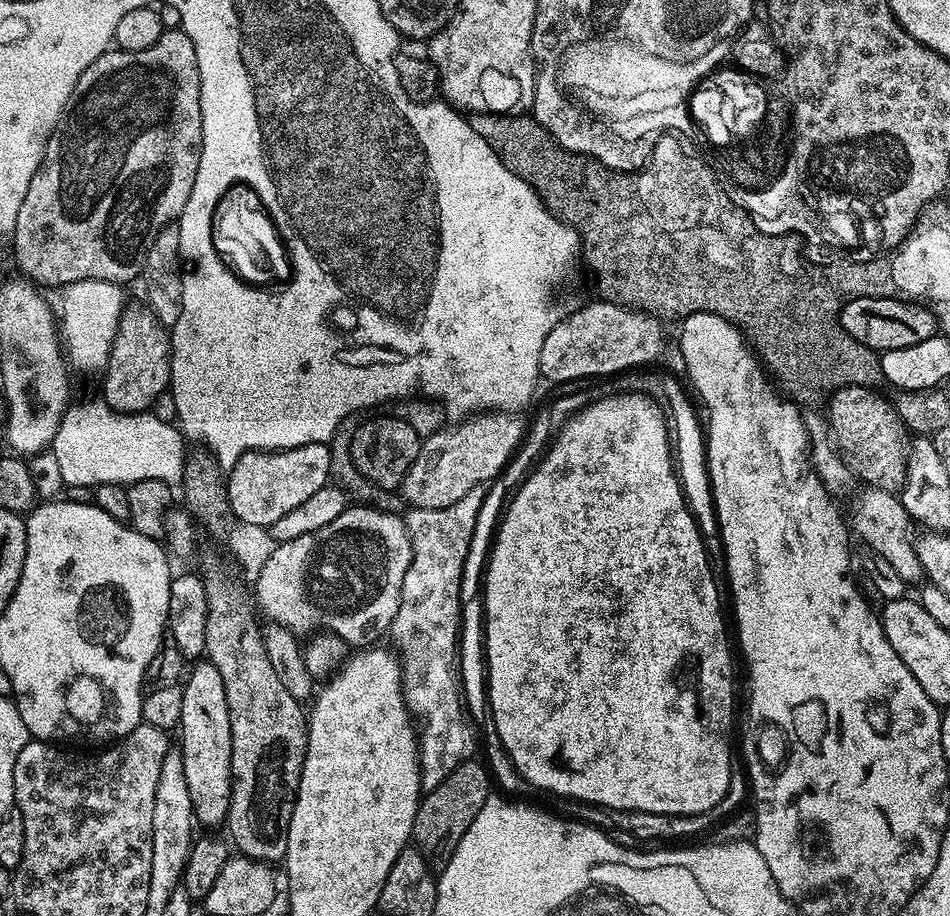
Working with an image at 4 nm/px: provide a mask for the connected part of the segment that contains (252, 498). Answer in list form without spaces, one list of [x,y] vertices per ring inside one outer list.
[[[307,444],[278,452],[247,452],[227,473],[226,489],[230,512],[242,522],[268,528],[294,506],[302,506],[310,494],[329,483],[332,449],[328,444]]]

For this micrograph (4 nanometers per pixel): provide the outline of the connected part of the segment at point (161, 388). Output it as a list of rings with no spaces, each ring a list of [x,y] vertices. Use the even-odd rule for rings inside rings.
[[[125,307],[112,343],[112,352],[108,355],[108,367],[103,373],[103,401],[119,413],[149,411],[169,387],[171,374],[170,336],[165,327],[147,307]]]

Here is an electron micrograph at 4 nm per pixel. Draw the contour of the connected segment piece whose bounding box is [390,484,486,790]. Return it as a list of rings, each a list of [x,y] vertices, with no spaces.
[[[479,484],[472,487],[464,497],[458,498],[454,506],[412,508],[406,516],[408,536],[412,539],[412,557],[406,570],[406,578],[402,582],[398,614],[394,614],[390,636],[396,639],[395,651],[402,665],[404,700],[408,703],[409,712],[415,714],[422,725],[418,739],[420,787],[424,790],[438,786],[438,782],[442,782],[442,778],[446,778],[450,770],[454,770],[463,760],[469,759],[475,753],[472,751],[476,748],[476,736],[472,733],[472,720],[464,709],[464,696],[460,693],[460,668],[456,665],[456,635],[460,632],[460,583],[464,580],[464,567],[470,559],[470,542],[485,491],[485,485]]]

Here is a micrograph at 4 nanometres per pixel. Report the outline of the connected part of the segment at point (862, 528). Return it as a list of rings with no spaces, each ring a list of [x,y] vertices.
[[[867,486],[861,487],[860,490],[860,493],[857,491],[851,497],[851,500],[853,500],[850,528],[854,533],[855,539],[857,536],[861,540],[859,543],[863,547],[872,548],[878,554],[882,554],[882,558],[886,558],[886,562],[890,562],[891,568],[904,581],[912,582],[912,580],[916,579],[916,581],[919,581],[924,576],[924,571],[918,562],[914,532],[908,529],[910,517],[902,506],[899,495]]]

